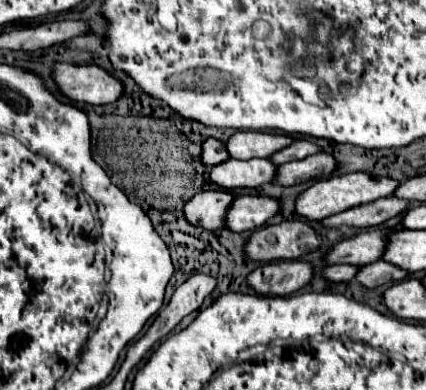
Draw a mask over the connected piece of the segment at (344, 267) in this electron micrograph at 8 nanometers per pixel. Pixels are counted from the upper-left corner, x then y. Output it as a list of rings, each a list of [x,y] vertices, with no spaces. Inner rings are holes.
[[[334,264],[324,270],[324,276],[332,282],[350,282],[358,270],[360,270],[360,266],[356,266],[356,264]]]

